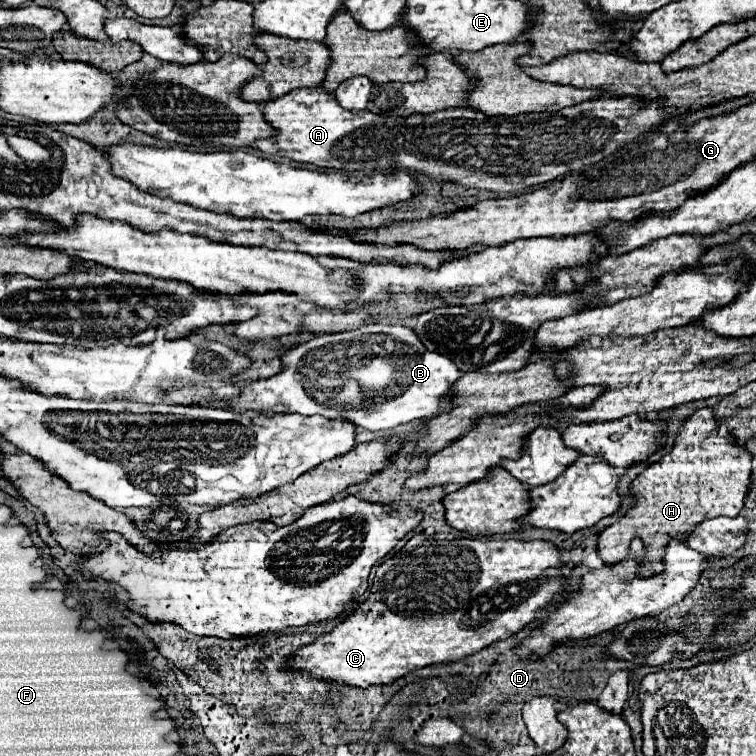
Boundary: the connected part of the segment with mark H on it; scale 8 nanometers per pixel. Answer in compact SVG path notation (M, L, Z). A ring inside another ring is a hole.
M702 407L696 409L694 415L682 421L680 431L676 433L676 441L670 453L666 453L660 461L648 465L632 483L630 483L630 495L634 499L634 505L622 515L614 525L606 527L598 535L598 551L604 563L618 563L626 557L628 545L632 537L642 537L642 541L648 547L648 553L644 557L644 571L642 575L654 575L662 571L662 557L664 557L664 547L668 543L668 537L678 537L684 539L688 531L700 523L702 519L708 517L718 517L718 515L728 515L736 517L744 505L744 497L750 489L750 477L752 477L752 453L746 449L746 445L738 443L734 435L718 435L718 419L714 419L714 409Z

